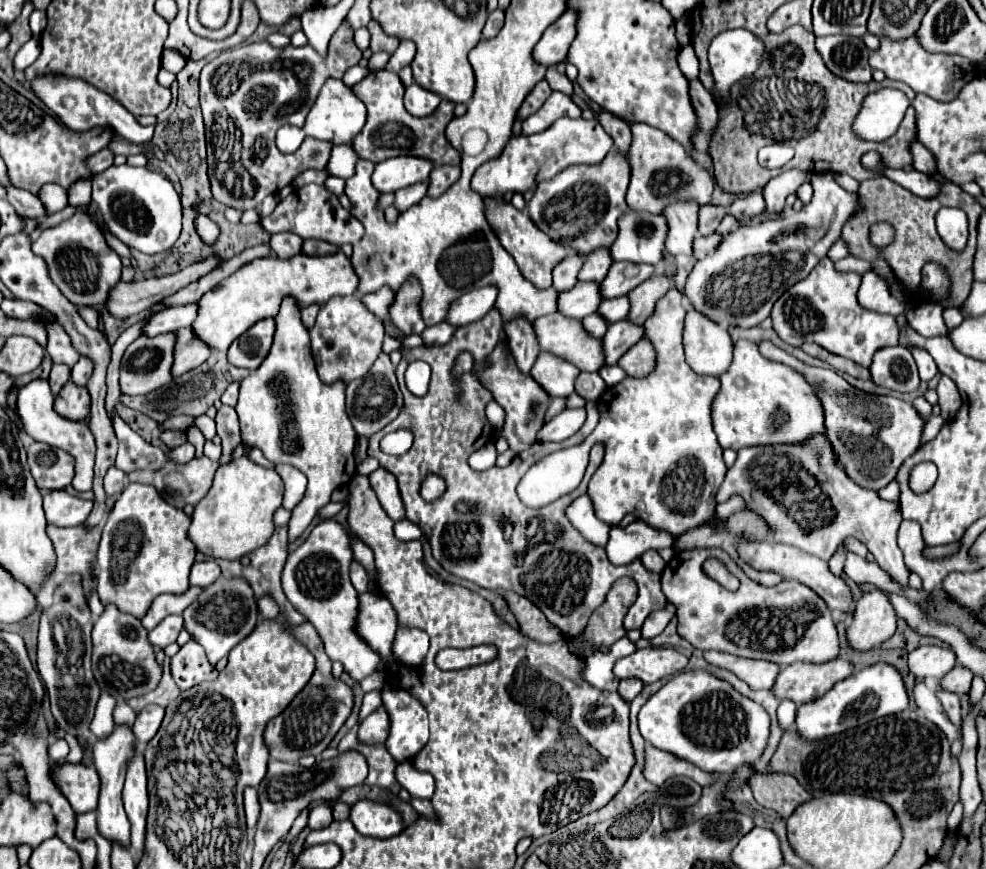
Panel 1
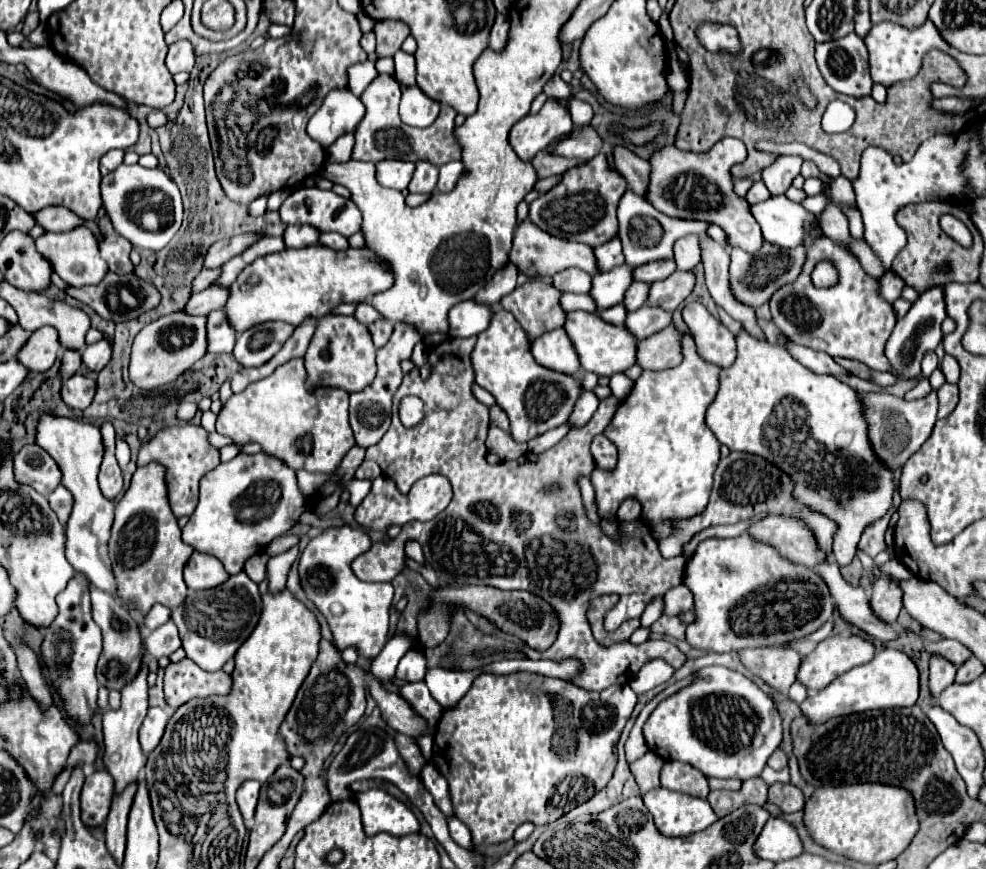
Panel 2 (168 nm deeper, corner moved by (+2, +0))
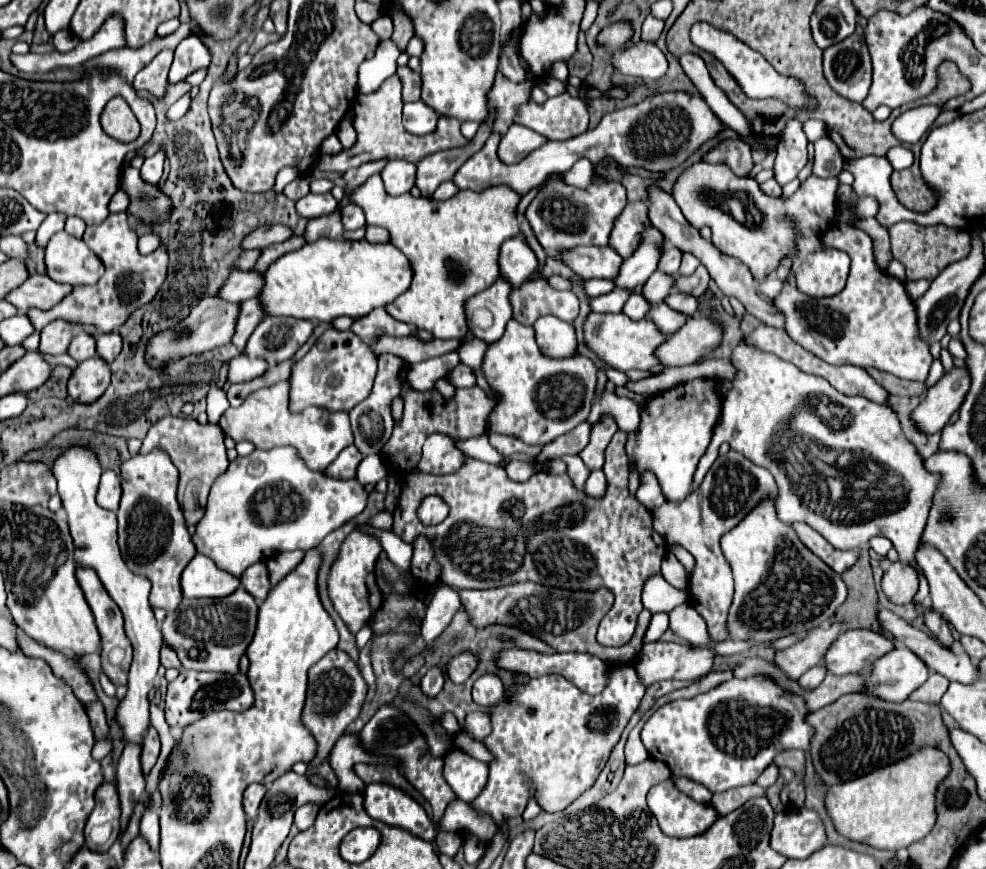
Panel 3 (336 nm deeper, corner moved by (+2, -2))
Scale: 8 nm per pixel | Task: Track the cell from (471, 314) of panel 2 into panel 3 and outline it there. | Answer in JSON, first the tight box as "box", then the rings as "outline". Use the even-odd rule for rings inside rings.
{"box":[467,278,511,342],"outline":[[[499,278],[491,288],[467,300],[469,332],[475,332],[475,336],[485,342],[499,340],[503,336],[505,324],[511,320],[509,292],[511,286]]]}

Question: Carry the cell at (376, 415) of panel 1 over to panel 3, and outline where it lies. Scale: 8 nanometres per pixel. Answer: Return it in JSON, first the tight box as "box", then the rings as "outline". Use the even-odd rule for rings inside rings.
{"box":[351,354,409,456],"outline":[[[383,354],[379,356],[379,372],[376,374],[375,386],[369,394],[369,398],[365,398],[363,402],[359,402],[351,412],[351,428],[353,428],[353,436],[355,436],[355,446],[359,448],[359,452],[363,456],[369,454],[381,454],[385,442],[391,436],[393,430],[393,418],[391,418],[391,400],[395,396],[399,396],[403,384],[405,384],[405,374],[407,374],[409,364],[399,360],[399,356],[391,356],[391,354]]]}

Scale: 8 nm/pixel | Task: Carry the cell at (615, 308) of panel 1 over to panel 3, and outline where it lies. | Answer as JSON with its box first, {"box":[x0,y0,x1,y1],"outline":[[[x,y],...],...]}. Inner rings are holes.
{"box":[643,272,675,304],"outline":[[[655,272],[645,284],[643,284],[643,296],[647,296],[647,302],[649,304],[659,304],[659,302],[663,302],[667,296],[669,296],[669,292],[671,292],[671,288],[673,288],[673,282],[675,282],[675,278],[671,278],[671,276],[667,276],[667,274],[663,274],[663,272]]]}

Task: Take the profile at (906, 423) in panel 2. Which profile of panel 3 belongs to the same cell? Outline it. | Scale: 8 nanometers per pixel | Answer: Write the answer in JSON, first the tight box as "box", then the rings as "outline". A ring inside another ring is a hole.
{"box":[911,368,969,434],"outline":[[[953,368],[933,388],[927,390],[925,398],[911,412],[911,420],[921,434],[935,434],[947,422],[949,416],[961,406],[969,390],[969,374],[965,368]]]}

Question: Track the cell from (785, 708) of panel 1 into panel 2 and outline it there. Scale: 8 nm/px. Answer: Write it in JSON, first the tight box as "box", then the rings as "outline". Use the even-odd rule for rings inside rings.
{"box":[789,682,807,704],"outline":[[[795,682],[791,688],[789,688],[789,700],[793,700],[793,702],[797,702],[797,704],[801,704],[805,698],[807,698],[807,688],[801,684],[801,682]]]}

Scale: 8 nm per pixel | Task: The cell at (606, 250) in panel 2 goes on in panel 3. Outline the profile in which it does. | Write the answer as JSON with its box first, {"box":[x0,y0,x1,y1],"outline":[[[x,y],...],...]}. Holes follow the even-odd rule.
{"box":[609,200,649,258],"outline":[[[643,200],[629,202],[625,210],[619,214],[619,218],[615,220],[609,246],[615,248],[615,252],[619,252],[619,256],[623,258],[631,256],[639,246],[639,232],[643,230],[645,224],[649,224],[647,204]]]}

